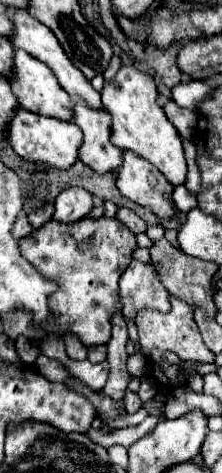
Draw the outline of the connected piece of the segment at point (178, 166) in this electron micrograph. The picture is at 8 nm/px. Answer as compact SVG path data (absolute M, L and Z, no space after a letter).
M123 66L113 80L105 82L101 98L113 118L111 142L121 150L131 150L139 158L151 162L173 186L185 184L187 162L183 156L181 138L175 126L167 120L163 108L157 104L157 88L153 78L133 66Z

